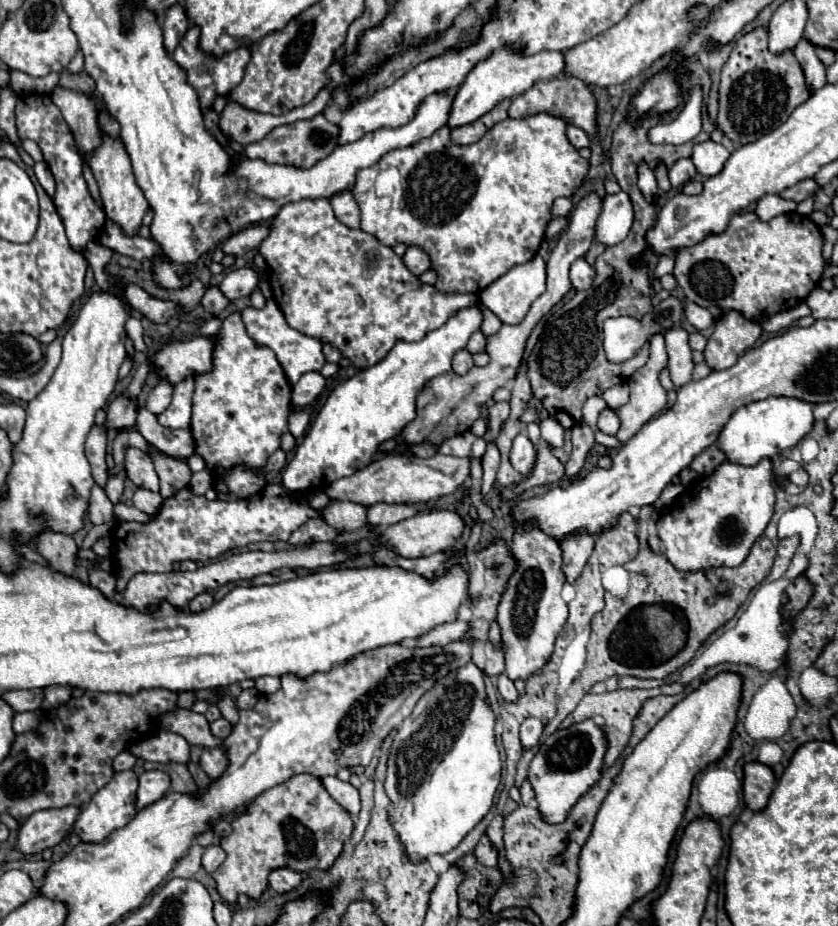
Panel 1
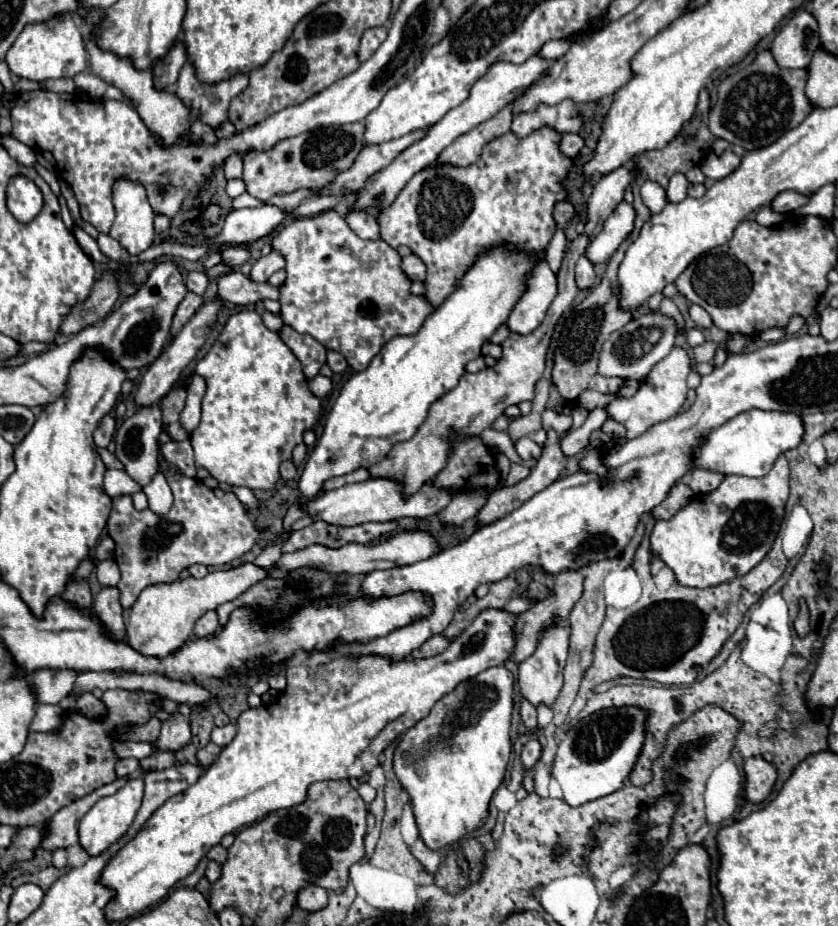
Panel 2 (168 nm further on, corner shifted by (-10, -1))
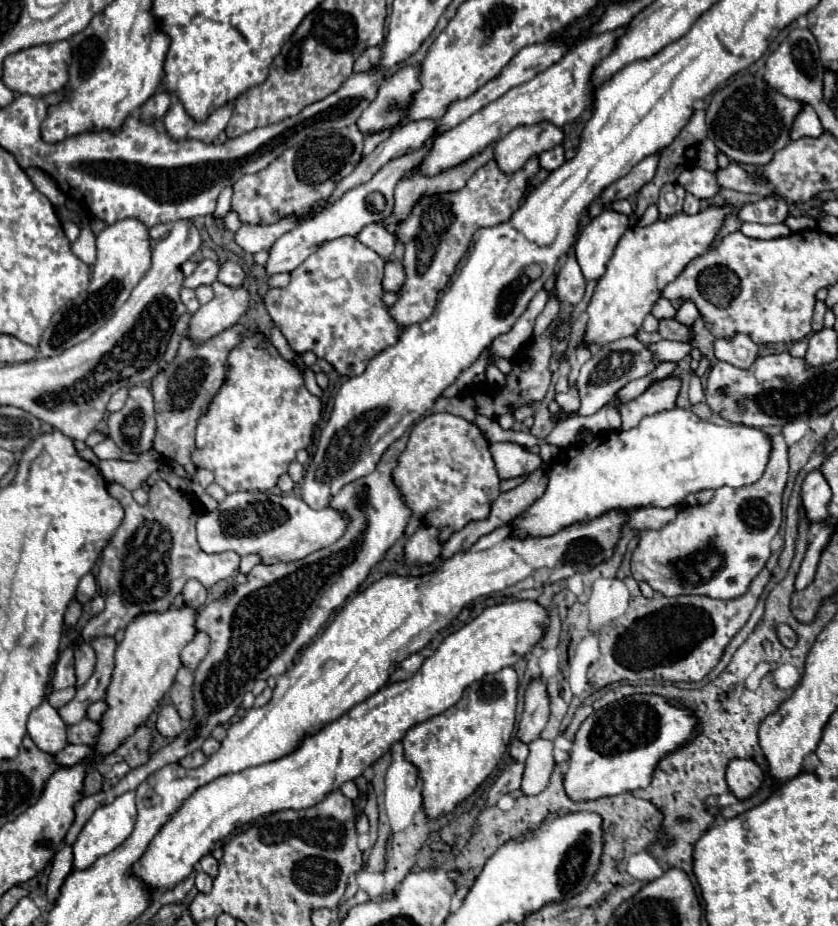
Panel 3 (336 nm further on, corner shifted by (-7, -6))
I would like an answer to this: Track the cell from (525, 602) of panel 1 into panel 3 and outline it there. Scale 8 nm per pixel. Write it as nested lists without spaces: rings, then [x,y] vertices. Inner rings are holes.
[[[537,678],[537,680],[531,680],[525,692],[525,712],[519,720],[517,738],[525,744],[533,742],[535,738],[539,738],[547,720],[549,720],[549,696],[543,680]]]

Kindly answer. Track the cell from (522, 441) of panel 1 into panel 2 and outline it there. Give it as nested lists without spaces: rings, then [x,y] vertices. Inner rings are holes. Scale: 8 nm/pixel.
[[[522,437],[520,441],[516,441],[516,453],[524,461],[536,461],[540,457],[540,445],[536,445],[530,437]]]

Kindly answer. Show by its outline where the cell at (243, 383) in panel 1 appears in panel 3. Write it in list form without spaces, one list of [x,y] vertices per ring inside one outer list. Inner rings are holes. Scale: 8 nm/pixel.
[[[261,336],[253,340],[245,340],[239,344],[227,360],[227,384],[217,392],[211,402],[211,408],[205,416],[201,416],[197,426],[197,448],[193,454],[193,462],[199,468],[207,468],[215,474],[215,482],[225,488],[229,494],[239,490],[271,490],[279,476],[287,472],[289,464],[295,460],[297,450],[307,448],[313,440],[315,424],[321,418],[321,400],[313,396],[299,374],[299,370],[283,360],[279,352],[269,346],[267,350],[259,348]]]

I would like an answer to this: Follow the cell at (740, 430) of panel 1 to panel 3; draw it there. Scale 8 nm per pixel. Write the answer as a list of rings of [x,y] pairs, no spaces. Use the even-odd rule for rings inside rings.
[[[671,408],[657,412],[653,416],[645,416],[631,430],[617,430],[597,434],[597,438],[589,444],[573,444],[549,466],[549,482],[545,494],[535,500],[523,514],[511,520],[511,538],[531,538],[531,536],[553,536],[559,530],[595,520],[611,510],[637,510],[647,506],[669,508],[681,504],[687,494],[699,490],[717,490],[721,486],[747,486],[757,482],[763,476],[771,452],[769,436],[759,428],[749,428],[743,424],[727,424],[719,426],[707,420],[701,420],[691,410]]]

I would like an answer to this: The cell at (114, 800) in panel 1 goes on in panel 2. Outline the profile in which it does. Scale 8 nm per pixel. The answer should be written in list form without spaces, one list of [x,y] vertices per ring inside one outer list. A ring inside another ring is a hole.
[[[140,775],[130,777],[122,789],[118,789],[114,795],[100,799],[80,821],[80,845],[90,853],[90,855],[100,855],[104,853],[110,845],[118,843],[134,823],[136,811],[140,809],[144,795],[144,781]]]

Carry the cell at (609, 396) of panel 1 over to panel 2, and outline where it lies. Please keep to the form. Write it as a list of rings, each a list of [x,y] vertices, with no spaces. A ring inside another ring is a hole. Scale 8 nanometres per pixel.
[[[584,391],[580,393],[580,399],[578,399],[578,405],[586,407],[588,411],[596,409],[596,407],[606,407],[608,403],[612,403],[614,399],[618,399],[618,395],[606,395],[606,393],[598,393],[598,391]]]

